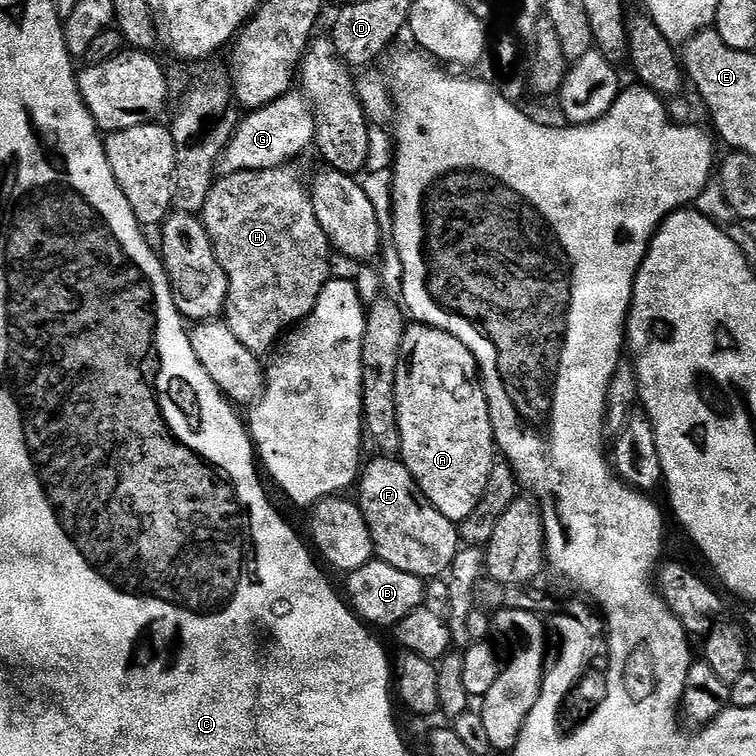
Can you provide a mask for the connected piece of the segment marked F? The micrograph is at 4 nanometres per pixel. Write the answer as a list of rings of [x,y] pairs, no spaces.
[[[388,454],[377,457],[363,465],[358,477],[360,513],[366,518],[375,555],[425,582],[443,577],[462,547],[459,527],[430,503],[403,460]]]

